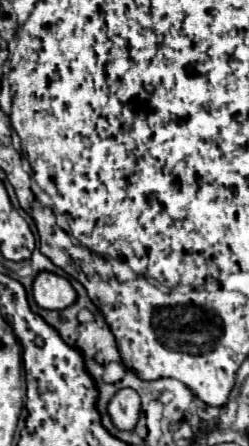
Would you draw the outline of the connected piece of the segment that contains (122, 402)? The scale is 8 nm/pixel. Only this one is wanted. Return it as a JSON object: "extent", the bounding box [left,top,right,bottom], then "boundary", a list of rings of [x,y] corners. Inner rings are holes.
{"extent":[107,388,141,430],"boundary":[[[133,388],[117,390],[117,394],[109,400],[107,412],[117,430],[133,430],[141,412],[139,394]]]}

